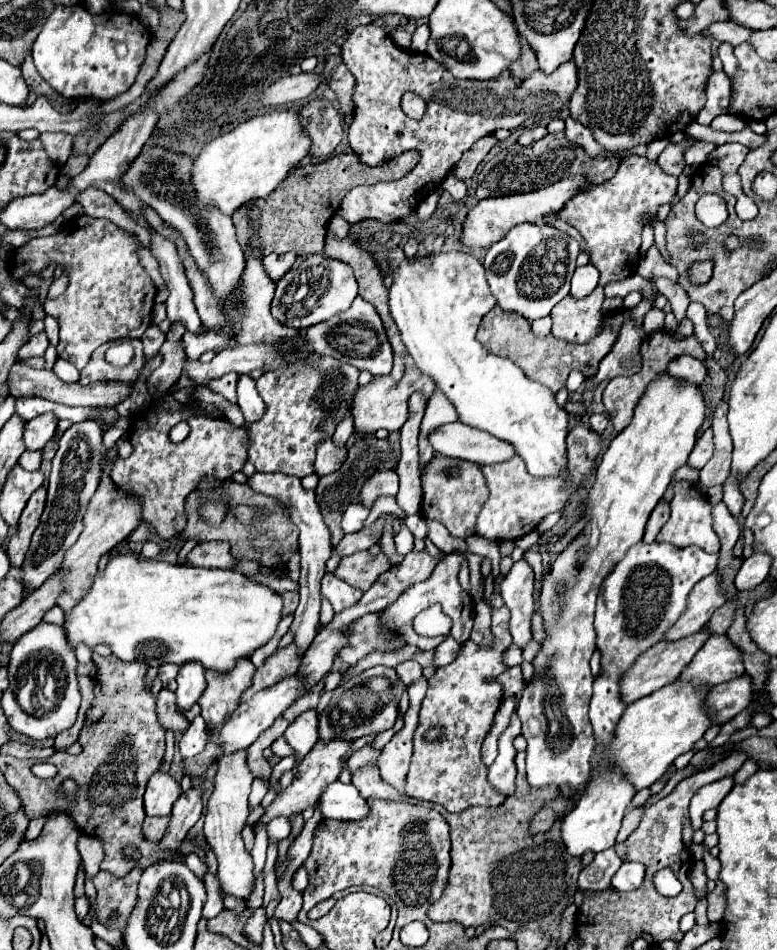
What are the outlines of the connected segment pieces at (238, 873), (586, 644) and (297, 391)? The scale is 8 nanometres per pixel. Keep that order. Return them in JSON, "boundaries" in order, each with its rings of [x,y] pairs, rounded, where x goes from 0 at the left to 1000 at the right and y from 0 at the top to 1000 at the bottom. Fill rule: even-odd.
{"boundaries":[[[[313,787],[297,794],[287,794],[279,800],[277,832],[266,844],[266,855],[264,855],[264,884],[274,893],[282,905],[279,922],[284,926],[284,935],[290,941],[297,941],[313,947],[318,947],[326,937],[326,905],[315,897],[313,882],[310,882],[313,867],[320,859],[318,840],[323,834],[323,823],[326,823],[326,815],[318,806],[318,789]]],[[[861,392],[848,394],[838,406],[828,413],[828,419],[820,423],[812,446],[799,453],[779,474],[773,488],[768,493],[768,505],[753,526],[753,541],[758,549],[753,558],[735,571],[714,589],[707,604],[699,608],[699,619],[694,627],[694,642],[704,659],[707,672],[696,678],[696,686],[686,695],[689,709],[681,722],[668,733],[665,752],[671,758],[671,773],[678,779],[678,821],[686,829],[699,829],[707,825],[732,827],[737,834],[745,832],[758,821],[761,815],[761,796],[766,789],[766,777],[761,771],[761,760],[755,754],[758,737],[761,737],[761,720],[763,709],[758,703],[761,688],[766,686],[766,663],[763,663],[763,644],[766,632],[773,619],[773,613],[786,602],[792,592],[802,587],[802,583],[825,571],[828,558],[838,537],[853,524],[858,512],[866,505],[866,499],[884,488],[884,480],[894,469],[894,461],[907,442],[907,419],[905,411],[879,398],[864,396]],[[753,579],[755,587],[743,598],[743,581]]],[[[400,371],[395,377],[385,377],[377,383],[362,385],[359,389],[346,389],[331,400],[331,411],[341,423],[341,436],[333,444],[320,444],[315,448],[320,457],[318,480],[331,497],[364,497],[382,503],[403,499],[403,486],[408,478],[408,467],[413,461],[429,459],[434,446],[449,434],[457,411],[462,411],[462,389],[457,385],[441,383],[426,375],[413,375]]]]}

